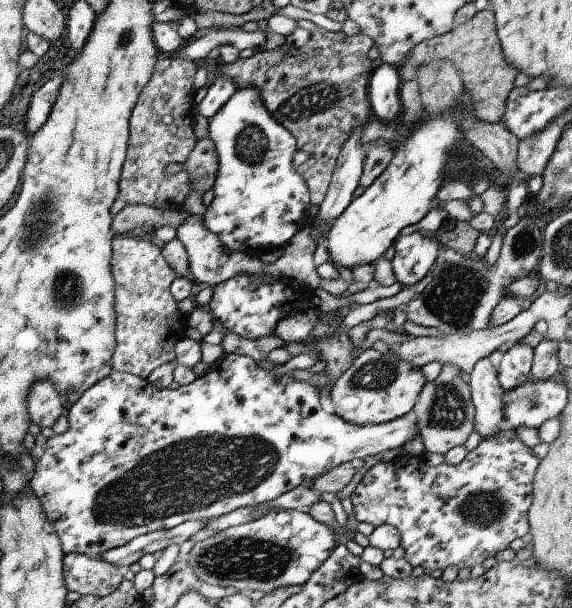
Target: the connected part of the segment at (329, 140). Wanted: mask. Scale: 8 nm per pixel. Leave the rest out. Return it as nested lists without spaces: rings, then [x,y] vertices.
[[[316,26],[309,34],[308,43],[302,47],[282,42],[278,47],[260,49],[249,58],[238,58],[231,64],[224,65],[225,74],[233,79],[237,89],[256,86],[260,90],[268,111],[295,137],[297,146],[293,155],[293,166],[306,181],[310,203],[318,207],[328,191],[331,175],[347,139],[372,118],[371,101],[367,90],[372,72],[368,51],[372,46],[373,41],[362,33],[347,36],[342,31],[331,32]]]

